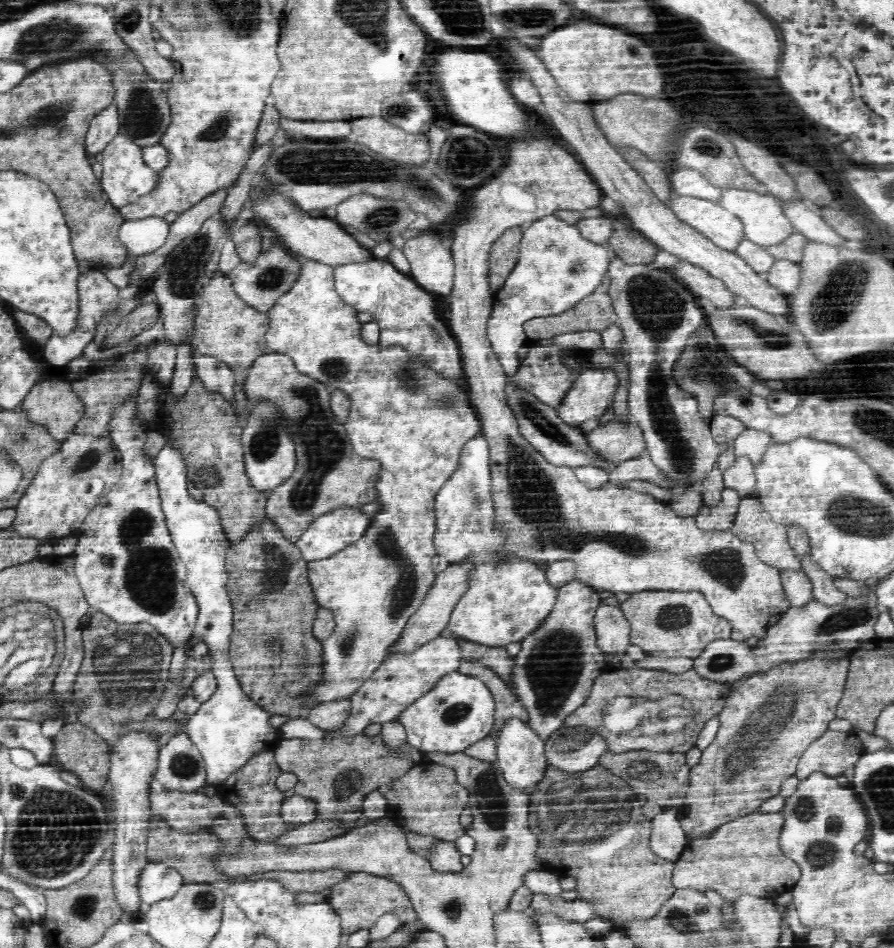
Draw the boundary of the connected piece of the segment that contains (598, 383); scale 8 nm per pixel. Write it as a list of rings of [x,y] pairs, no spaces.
[[[611,368],[581,371],[564,404],[557,408],[558,417],[579,429],[590,419],[600,419],[610,406],[613,407],[616,383],[617,376]]]

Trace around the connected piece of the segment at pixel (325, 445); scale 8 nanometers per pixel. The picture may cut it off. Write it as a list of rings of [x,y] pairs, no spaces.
[[[268,352],[252,363],[244,380],[244,393],[247,397],[244,408],[248,409],[248,413],[238,414],[241,425],[247,423],[250,408],[258,402],[258,398],[274,398],[274,403],[282,402],[286,422],[290,422],[290,430],[294,430],[297,466],[291,477],[268,492],[265,506],[265,516],[273,519],[286,539],[296,544],[315,518],[334,509],[360,508],[377,501],[376,484],[382,466],[378,461],[364,460],[355,454],[345,427],[337,423],[331,412],[330,389],[325,383],[299,371],[290,355]]]

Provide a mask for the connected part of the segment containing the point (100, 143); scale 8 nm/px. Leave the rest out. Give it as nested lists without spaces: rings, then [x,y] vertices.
[[[112,102],[99,111],[90,121],[86,133],[86,153],[95,156],[102,152],[106,145],[119,133],[120,118],[117,105]]]

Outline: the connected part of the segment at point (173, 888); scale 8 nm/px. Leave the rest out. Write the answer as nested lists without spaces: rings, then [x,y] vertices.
[[[149,861],[138,882],[139,896],[147,906],[173,898],[185,884],[183,877],[163,861]]]

